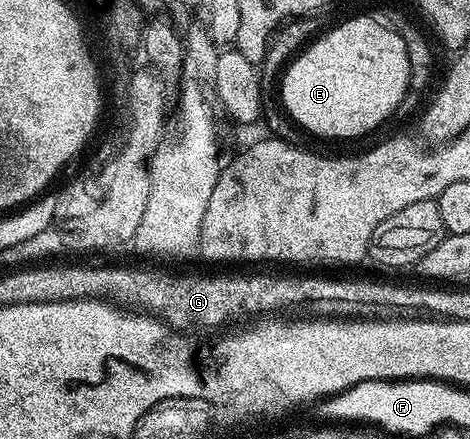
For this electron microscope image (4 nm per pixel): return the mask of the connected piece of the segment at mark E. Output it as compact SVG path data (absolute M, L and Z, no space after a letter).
M352 17L328 34L317 36L303 51L292 58L278 85L278 97L282 109L304 129L320 137L360 137L376 129L410 93L410 59L406 55L406 43L388 25L372 17Z

